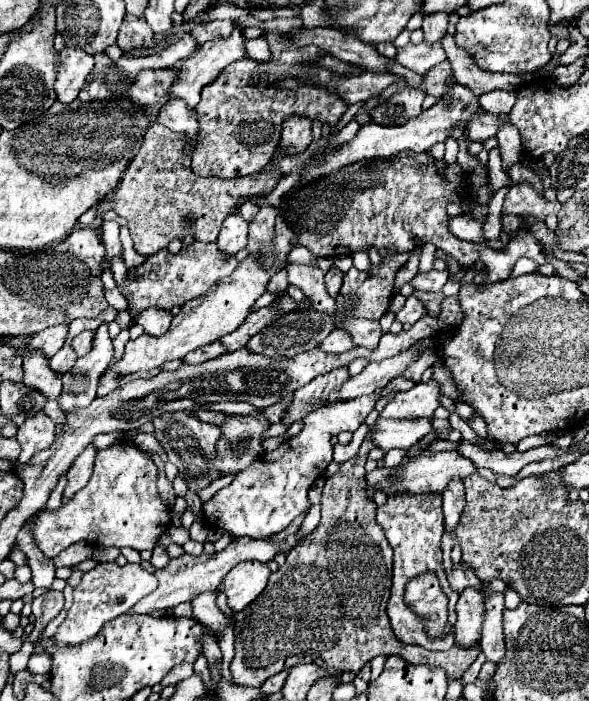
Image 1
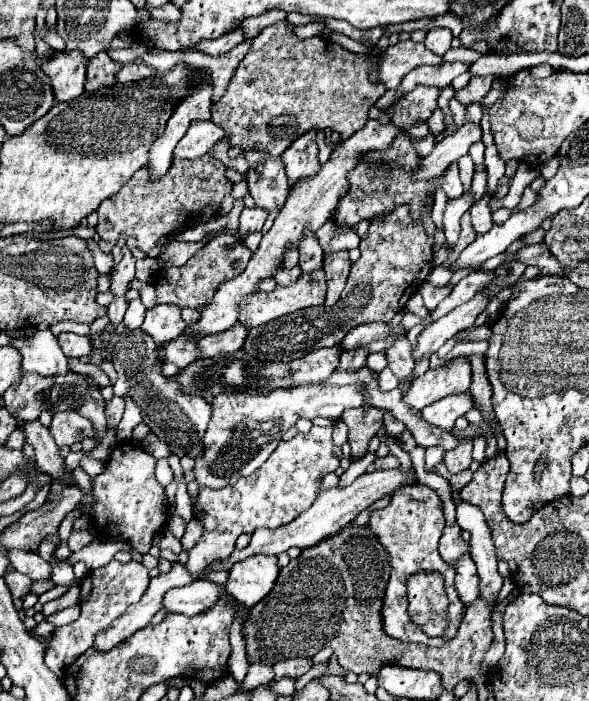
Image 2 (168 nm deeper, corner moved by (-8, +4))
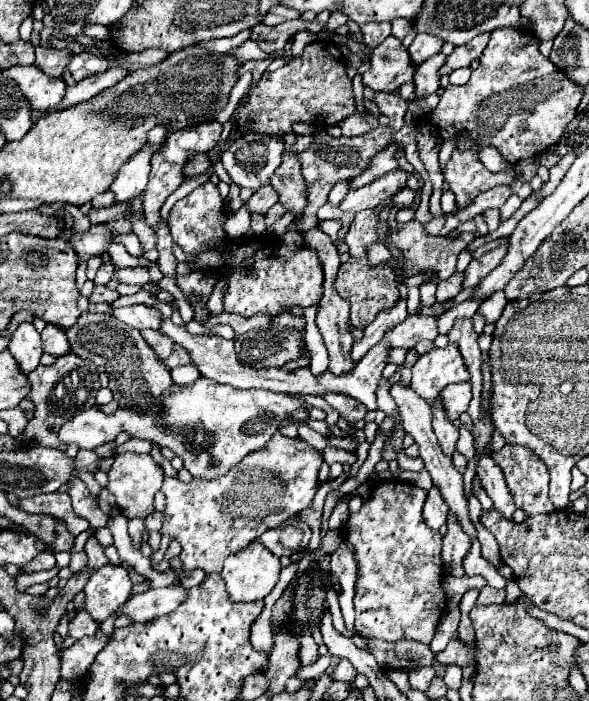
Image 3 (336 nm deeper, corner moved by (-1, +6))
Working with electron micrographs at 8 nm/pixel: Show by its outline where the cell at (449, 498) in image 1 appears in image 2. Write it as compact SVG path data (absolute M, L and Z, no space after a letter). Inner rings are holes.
M461 437L455 449L443 453L443 463L445 463L447 469L453 471L453 473L459 473L459 471L463 471L463 469L469 469L471 461L473 461L473 459L471 459L471 449L473 449L473 439Z

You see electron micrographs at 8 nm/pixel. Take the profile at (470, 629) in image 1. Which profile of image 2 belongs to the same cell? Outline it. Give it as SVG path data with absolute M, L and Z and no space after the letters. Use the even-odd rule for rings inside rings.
M465 553L457 559L455 571L457 571L455 587L457 587L459 599L465 605L471 605L479 597L479 577L477 577L477 567L469 553Z

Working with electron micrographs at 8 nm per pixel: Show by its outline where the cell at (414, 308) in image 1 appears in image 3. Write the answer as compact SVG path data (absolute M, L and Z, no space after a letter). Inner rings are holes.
M454 273L450 279L440 281L438 291L436 291L436 299L442 303L442 301L448 301L448 299L456 297L462 289L462 281L464 281L464 273Z

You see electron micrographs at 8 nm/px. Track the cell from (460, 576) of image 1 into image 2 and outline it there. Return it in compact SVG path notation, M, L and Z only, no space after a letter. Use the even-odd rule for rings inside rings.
M445 525L443 535L439 539L439 553L443 555L443 559L451 565L455 565L455 559L463 553L469 553L467 541L461 539L461 527L455 525Z

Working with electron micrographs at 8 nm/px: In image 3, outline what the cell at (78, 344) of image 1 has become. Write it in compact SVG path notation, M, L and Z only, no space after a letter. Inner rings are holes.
M46 325L42 331L42 347L46 353L56 357L68 353L70 345L68 345L68 337L64 337L64 329L60 329L58 325Z

